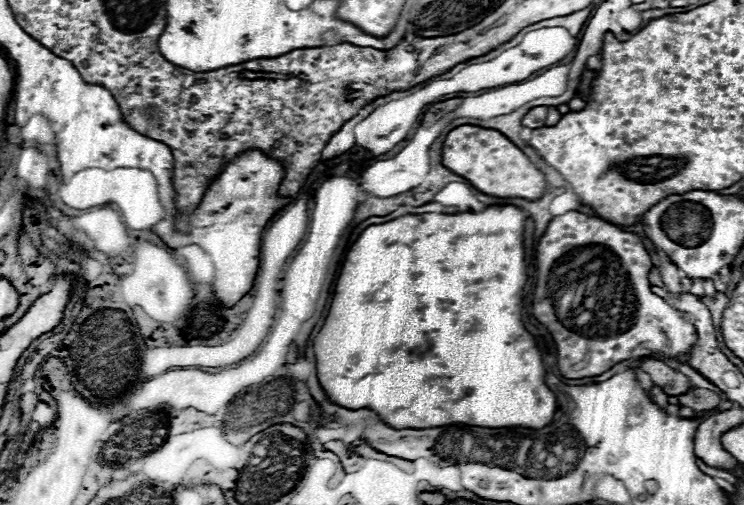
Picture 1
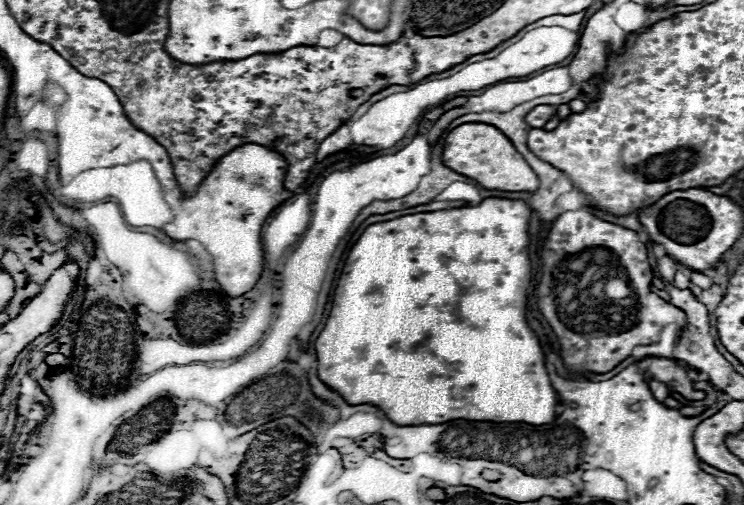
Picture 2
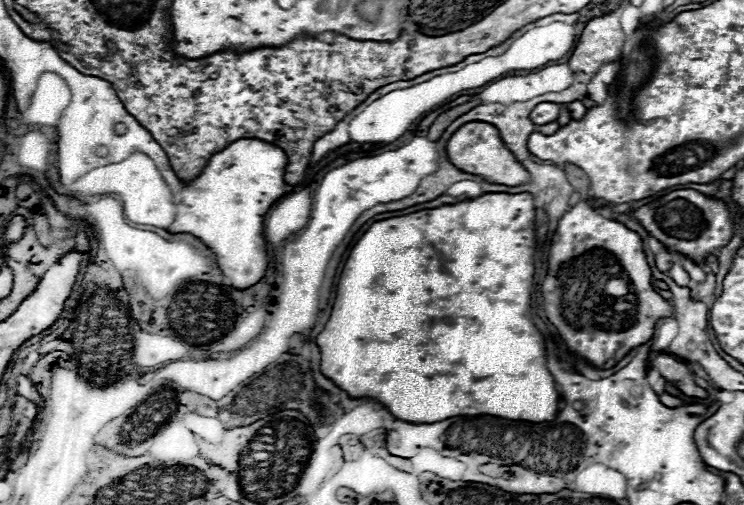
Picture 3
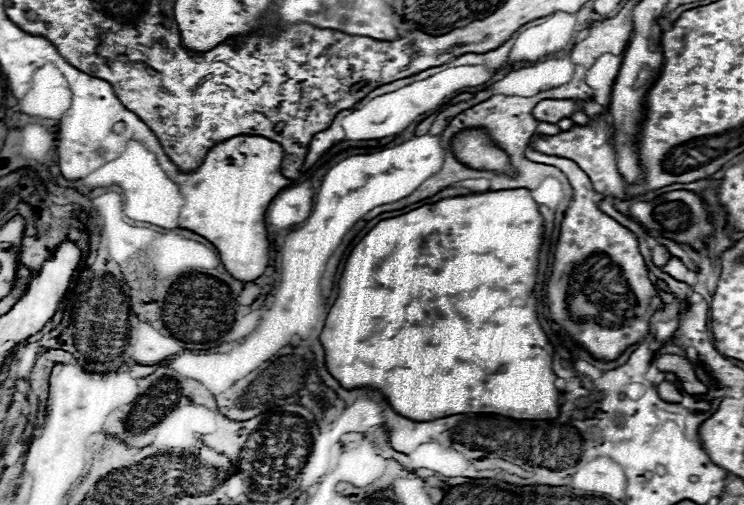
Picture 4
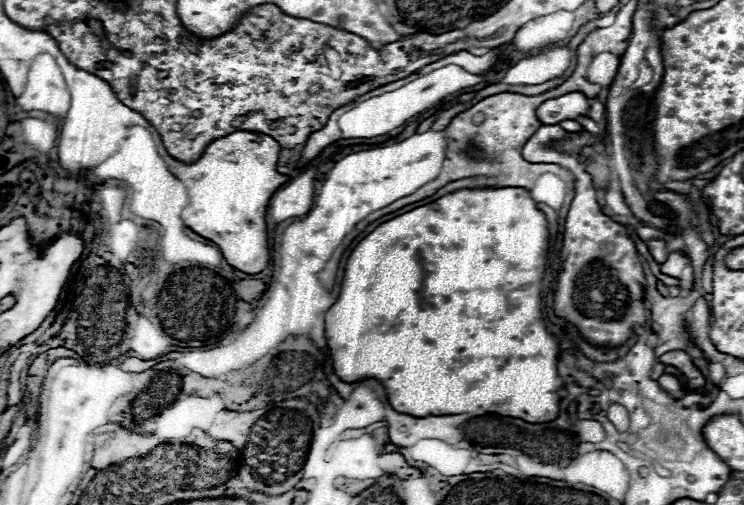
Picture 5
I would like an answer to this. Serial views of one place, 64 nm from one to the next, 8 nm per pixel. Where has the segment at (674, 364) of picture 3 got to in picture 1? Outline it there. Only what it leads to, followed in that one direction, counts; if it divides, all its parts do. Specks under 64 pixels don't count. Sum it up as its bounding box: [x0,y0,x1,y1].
[640,358,690,396]

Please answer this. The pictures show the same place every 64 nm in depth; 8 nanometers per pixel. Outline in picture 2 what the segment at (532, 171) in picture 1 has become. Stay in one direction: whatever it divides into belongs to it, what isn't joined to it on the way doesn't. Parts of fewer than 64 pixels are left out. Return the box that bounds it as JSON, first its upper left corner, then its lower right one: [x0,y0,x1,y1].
[442,122,540,192]

